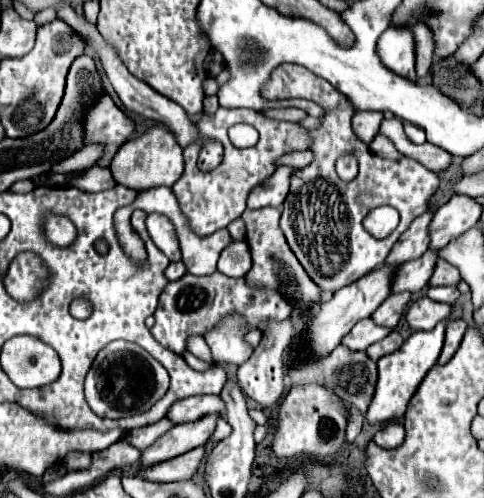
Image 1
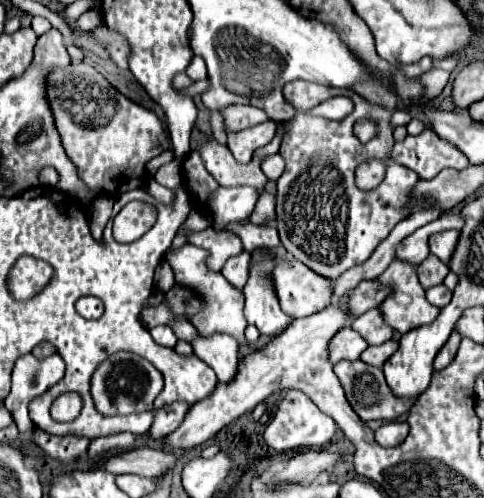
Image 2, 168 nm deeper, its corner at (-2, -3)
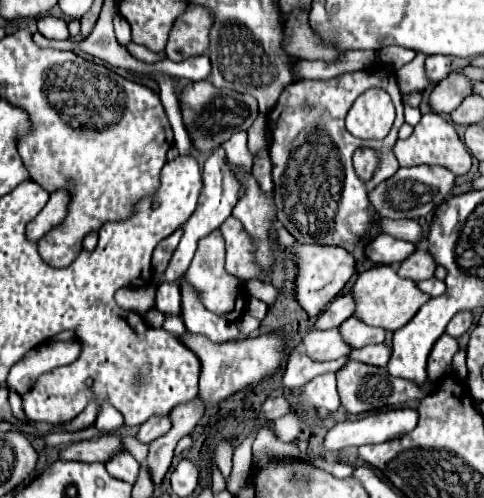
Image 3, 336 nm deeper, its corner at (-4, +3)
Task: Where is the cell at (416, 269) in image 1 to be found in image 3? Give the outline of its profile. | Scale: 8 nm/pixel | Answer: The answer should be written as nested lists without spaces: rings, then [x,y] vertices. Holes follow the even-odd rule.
[[[352,293],[346,295],[338,295],[324,313],[318,315],[314,327],[316,329],[332,329],[332,327],[340,327],[350,315],[354,315],[356,311],[356,299]]]

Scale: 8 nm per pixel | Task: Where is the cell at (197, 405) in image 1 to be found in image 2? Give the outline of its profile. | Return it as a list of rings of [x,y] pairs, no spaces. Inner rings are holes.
[[[172,403],[172,405],[166,405],[158,411],[152,411],[154,415],[154,423],[150,425],[150,437],[154,439],[164,439],[168,433],[172,433],[184,419],[186,411],[190,409],[188,403]]]

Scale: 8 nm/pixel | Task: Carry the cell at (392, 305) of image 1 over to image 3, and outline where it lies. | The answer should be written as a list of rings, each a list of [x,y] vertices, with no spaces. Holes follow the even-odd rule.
[[[350,317],[348,321],[344,321],[344,325],[340,325],[340,331],[344,333],[344,339],[348,339],[348,345],[354,345],[354,349],[384,343],[386,337],[386,329],[366,325],[358,317]]]

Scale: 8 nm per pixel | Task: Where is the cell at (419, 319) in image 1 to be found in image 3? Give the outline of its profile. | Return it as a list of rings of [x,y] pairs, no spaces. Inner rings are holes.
[[[376,265],[364,271],[354,283],[352,293],[356,295],[356,303],[358,303],[354,315],[364,319],[364,323],[382,327],[386,331],[396,331],[404,327],[418,313],[418,309],[430,301],[430,297],[418,289],[416,281],[400,277],[394,265]]]

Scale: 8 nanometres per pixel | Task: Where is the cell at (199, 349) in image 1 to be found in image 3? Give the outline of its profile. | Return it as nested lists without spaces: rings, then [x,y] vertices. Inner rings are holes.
[[[160,285],[156,293],[156,309],[164,315],[180,315],[182,297],[178,285]]]

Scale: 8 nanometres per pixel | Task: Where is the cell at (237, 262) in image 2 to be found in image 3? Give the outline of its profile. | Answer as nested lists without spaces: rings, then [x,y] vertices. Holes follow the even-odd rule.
[[[248,279],[244,281],[244,289],[248,295],[264,301],[266,305],[272,305],[276,299],[276,289],[270,281],[258,281],[258,279]]]

